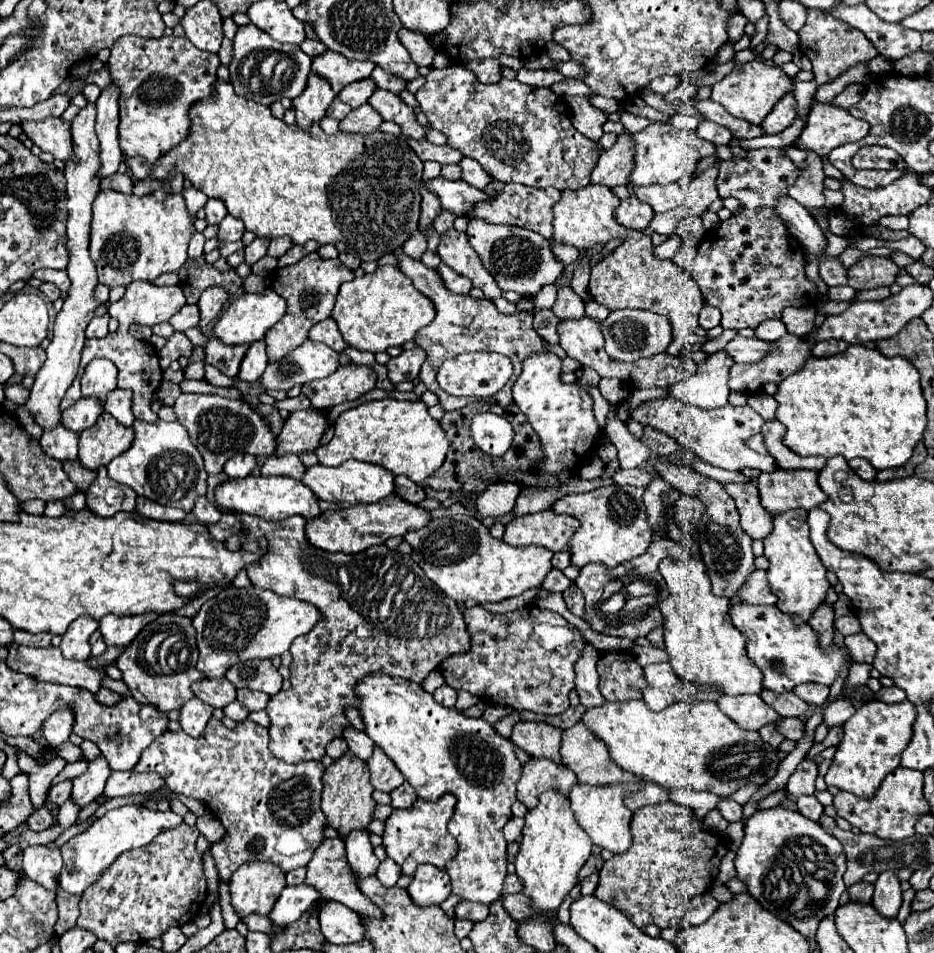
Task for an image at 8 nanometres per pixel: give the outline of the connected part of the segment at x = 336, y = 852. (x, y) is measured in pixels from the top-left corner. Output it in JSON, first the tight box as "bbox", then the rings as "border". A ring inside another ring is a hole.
{"bbox":[305,839,381,917],"border":[[[325,839],[323,845],[315,851],[313,859],[309,861],[307,865],[307,877],[305,881],[309,885],[313,885],[323,899],[333,899],[333,901],[339,901],[343,903],[345,907],[353,909],[353,911],[359,911],[363,915],[375,915],[375,917],[381,917],[379,909],[357,889],[355,885],[355,879],[351,875],[351,869],[347,865],[347,859],[345,859],[345,849],[343,849],[343,841],[341,839]]]}

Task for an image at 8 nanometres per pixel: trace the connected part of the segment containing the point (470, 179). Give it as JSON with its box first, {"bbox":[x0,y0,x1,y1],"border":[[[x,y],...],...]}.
{"bbox":[461,159,491,189],"border":[[[463,159],[461,163],[461,169],[463,169],[463,181],[467,181],[471,187],[475,187],[475,189],[485,189],[489,183],[491,183],[491,177],[485,173],[485,169],[483,167],[479,167],[475,161],[471,161],[471,159]]]}

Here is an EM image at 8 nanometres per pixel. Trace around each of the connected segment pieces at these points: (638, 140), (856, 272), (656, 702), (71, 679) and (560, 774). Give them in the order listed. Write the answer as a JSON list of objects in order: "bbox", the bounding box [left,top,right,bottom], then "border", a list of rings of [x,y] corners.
[{"bbox":[629,123,715,187],"border":[[[653,123],[645,127],[643,131],[631,135],[637,153],[635,153],[635,169],[631,173],[631,183],[629,187],[635,185],[655,185],[655,183],[673,183],[679,181],[681,177],[687,177],[695,171],[697,163],[705,157],[715,155],[715,145],[697,137],[695,131],[681,131],[673,125],[663,125],[663,123]]]},{"bbox":[849,257,899,291],"border":[[[861,257],[853,267],[849,267],[849,285],[857,291],[875,289],[879,285],[895,283],[899,267],[889,257]]]},{"bbox":[643,661,719,711],"border":[[[668,661],[645,667],[647,687],[643,691],[643,701],[653,711],[663,711],[677,701],[701,701],[707,697],[719,697],[717,691],[705,691],[699,687],[689,687],[679,681],[677,673]]]},{"bbox":[7,643,105,693],"border":[[[13,643],[9,647],[9,655],[7,655],[7,667],[33,677],[35,681],[49,681],[49,683],[59,683],[59,685],[69,685],[69,687],[81,687],[87,689],[89,693],[97,693],[97,689],[101,689],[101,677],[105,675],[105,669],[93,669],[87,665],[87,661],[71,661],[65,659],[61,655],[59,647],[27,647],[27,645],[17,645]]]},{"bbox":[517,757,577,809],"border":[[[531,757],[523,763],[523,773],[517,783],[517,799],[527,807],[533,809],[537,805],[537,795],[547,789],[559,789],[561,793],[569,795],[571,787],[577,783],[575,773],[565,765],[559,765],[549,759]]]}]

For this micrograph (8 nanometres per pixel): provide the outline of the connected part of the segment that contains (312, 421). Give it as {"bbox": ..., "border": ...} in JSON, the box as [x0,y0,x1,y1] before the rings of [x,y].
{"bbox":[277,407,329,455],"border":[[[311,407],[307,411],[291,413],[277,437],[279,443],[277,455],[285,453],[299,455],[303,451],[315,451],[327,427],[329,427],[327,415],[319,409]]]}

